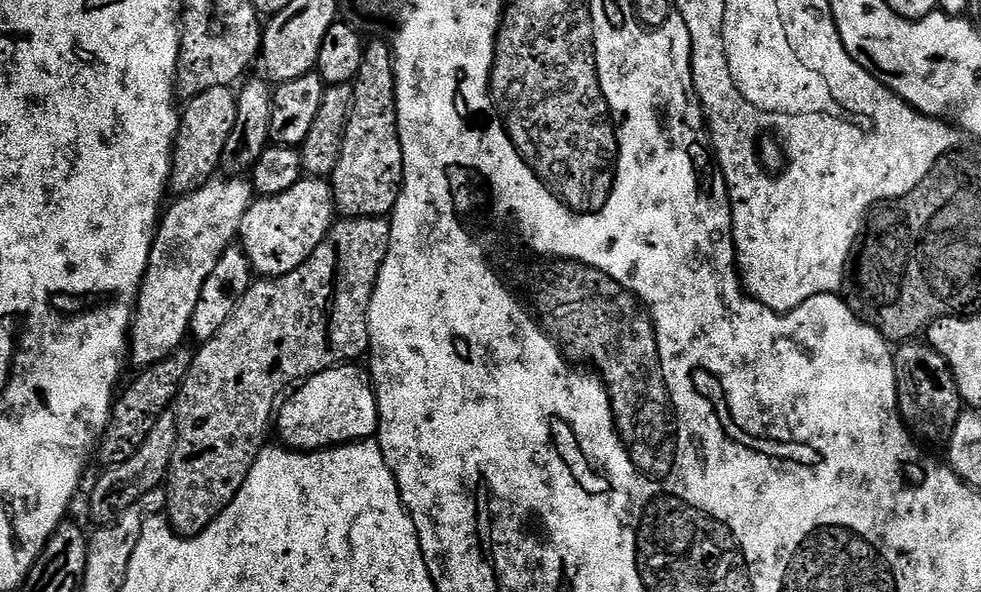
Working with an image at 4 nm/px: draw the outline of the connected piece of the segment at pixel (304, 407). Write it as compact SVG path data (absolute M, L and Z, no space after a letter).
M349 362L341 364L317 376L310 376L299 385L300 389L281 403L278 415L274 420L274 428L280 431L280 436L289 449L301 453L309 453L325 448L339 448L341 444L355 444L358 440L371 440L377 435L380 427L380 415L376 405L376 391L372 389L371 375L363 367Z

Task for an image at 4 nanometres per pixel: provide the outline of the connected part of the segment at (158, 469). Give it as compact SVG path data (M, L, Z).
M171 411L164 412L149 436L129 461L116 467L109 467L105 476L92 488L92 512L101 516L101 521L111 522L121 516L134 502L138 502L147 492L165 483L168 467L172 461L172 451L176 441L176 418Z

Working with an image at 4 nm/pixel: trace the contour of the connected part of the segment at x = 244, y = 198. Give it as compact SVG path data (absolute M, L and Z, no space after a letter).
M213 178L208 183L179 197L172 209L163 213L154 232L152 249L148 255L148 265L144 281L134 297L134 319L130 324L132 338L132 360L139 366L149 366L167 359L181 347L192 326L194 306L198 306L198 294L206 286L206 278L214 270L218 258L239 237L242 218L252 205L254 191L251 183L244 178Z

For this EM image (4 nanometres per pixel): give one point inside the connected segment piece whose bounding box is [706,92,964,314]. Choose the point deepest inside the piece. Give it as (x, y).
(794, 237)

